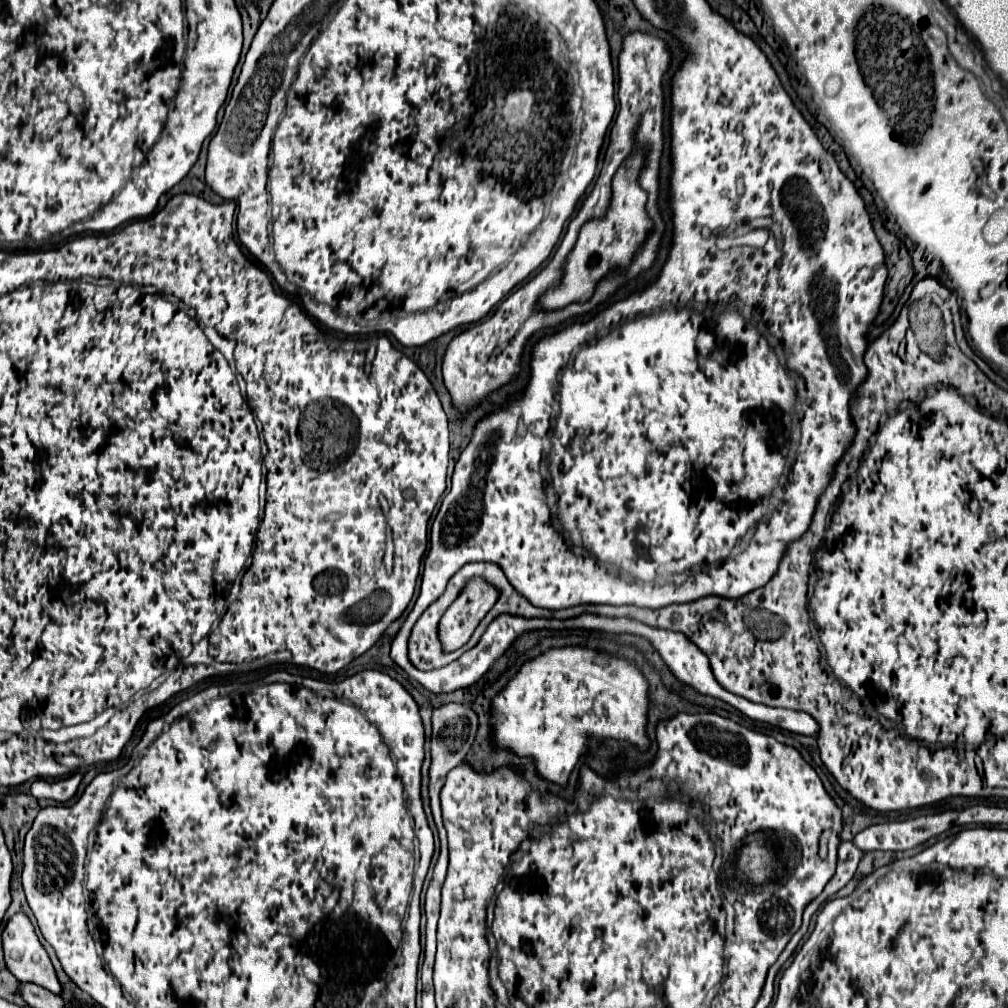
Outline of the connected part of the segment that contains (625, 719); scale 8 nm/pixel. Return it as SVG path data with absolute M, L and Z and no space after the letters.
M580 646L556 648L534 658L532 662L526 662L520 672L492 700L494 742L502 748L512 748L514 752L518 752L518 756L532 756L542 778L564 786L580 754L584 752L586 734L598 740L618 738L629 744L636 744L640 750L646 750L648 736L644 706L648 706L648 682L634 662L618 656L594 654L588 648Z

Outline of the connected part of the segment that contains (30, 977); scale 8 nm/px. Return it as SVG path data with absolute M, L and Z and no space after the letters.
M14 914L14 916L8 920L8 924L6 924L4 932L2 932L2 946L4 946L4 958L6 958L8 970L10 970L22 984L32 982L32 984L38 984L38 986L42 986L42 988L54 992L54 994L62 994L62 984L58 982L56 970L54 970L54 966L52 966L52 962L50 962L46 950L42 948L40 940L38 940L38 936L36 936L36 932L34 932L34 926L32 926L32 922L28 920L26 914Z

